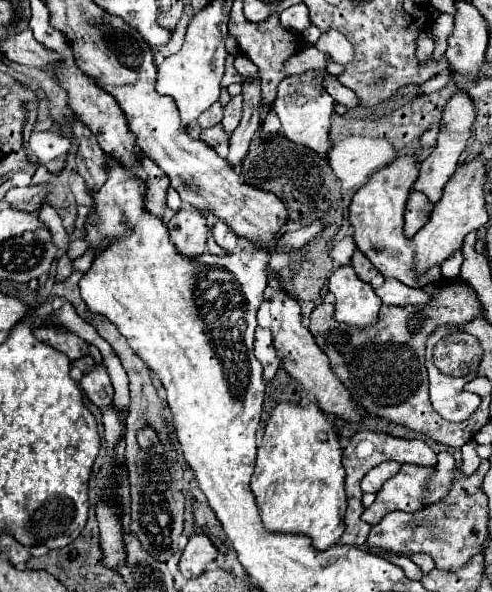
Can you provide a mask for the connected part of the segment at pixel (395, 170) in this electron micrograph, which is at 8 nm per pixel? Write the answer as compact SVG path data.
M409 155L395 159L389 167L383 167L381 171L377 171L377 175L371 175L369 183L365 183L365 187L361 187L353 195L353 201L349 205L349 221L353 225L353 237L357 247L383 277L393 277L409 287L423 288L427 283L441 281L443 277L440 266L431 267L423 275L415 275L411 269L414 251L411 241L403 233L403 211L417 175L419 165Z

